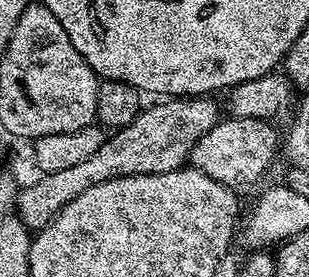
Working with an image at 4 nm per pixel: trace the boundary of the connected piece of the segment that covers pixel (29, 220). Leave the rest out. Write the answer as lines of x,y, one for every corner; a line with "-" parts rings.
210,95
185,99
162,99
159,105
143,108
132,124
113,130
106,141
89,159
64,167
64,171
42,173
39,181
19,188
16,208
18,218
26,228
37,231
44,228
76,195
84,195
88,187
104,183
108,179
135,177
136,175
160,175
173,169
181,169
190,160
192,147
212,127
218,124
220,114
215,98

